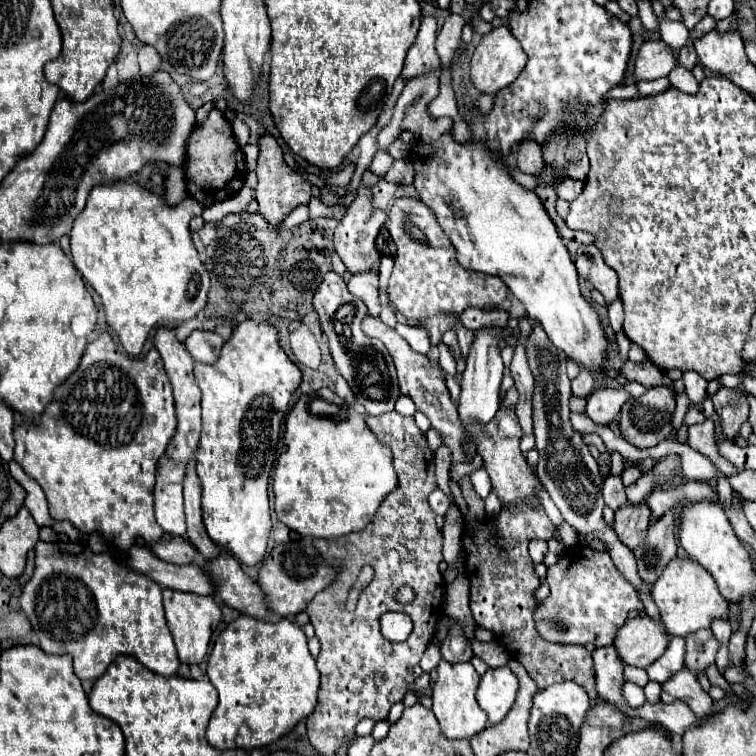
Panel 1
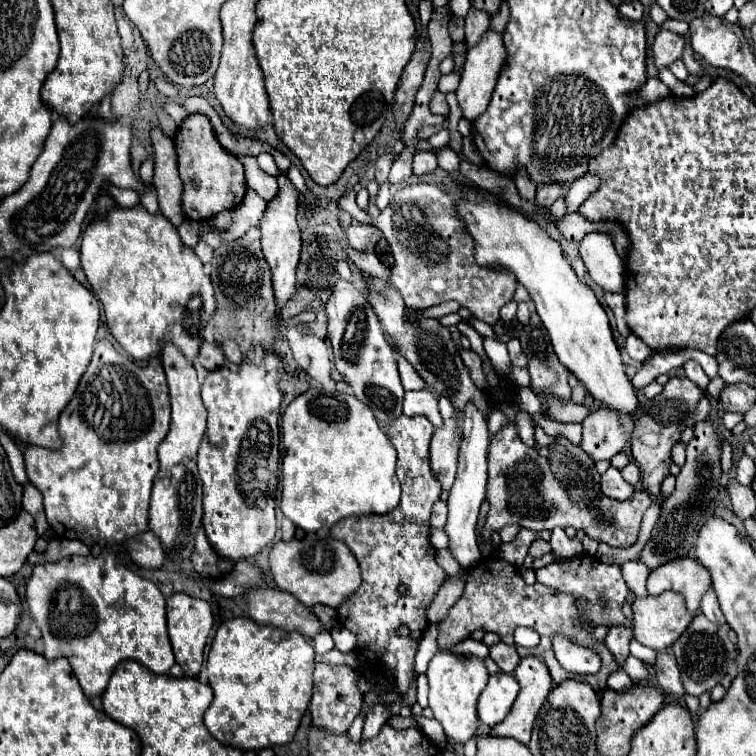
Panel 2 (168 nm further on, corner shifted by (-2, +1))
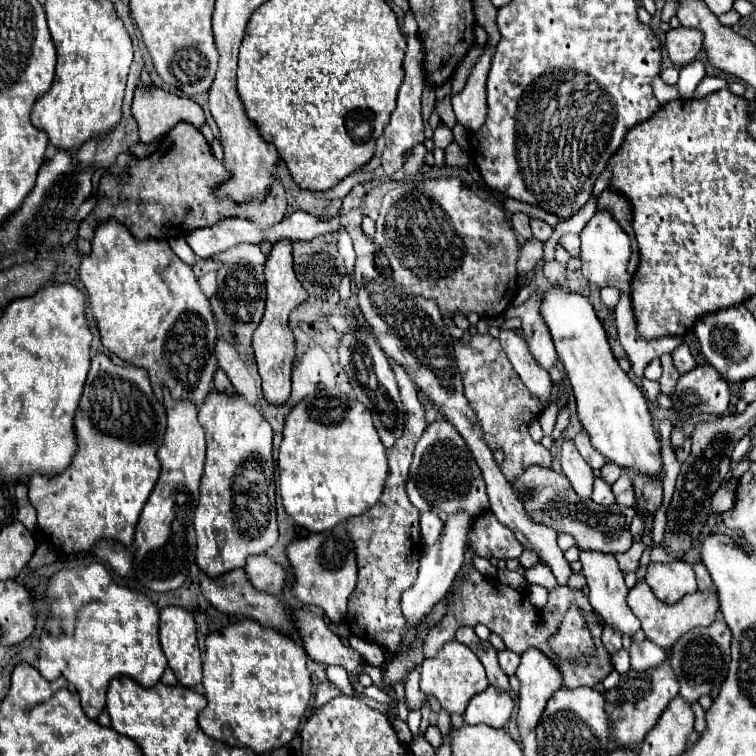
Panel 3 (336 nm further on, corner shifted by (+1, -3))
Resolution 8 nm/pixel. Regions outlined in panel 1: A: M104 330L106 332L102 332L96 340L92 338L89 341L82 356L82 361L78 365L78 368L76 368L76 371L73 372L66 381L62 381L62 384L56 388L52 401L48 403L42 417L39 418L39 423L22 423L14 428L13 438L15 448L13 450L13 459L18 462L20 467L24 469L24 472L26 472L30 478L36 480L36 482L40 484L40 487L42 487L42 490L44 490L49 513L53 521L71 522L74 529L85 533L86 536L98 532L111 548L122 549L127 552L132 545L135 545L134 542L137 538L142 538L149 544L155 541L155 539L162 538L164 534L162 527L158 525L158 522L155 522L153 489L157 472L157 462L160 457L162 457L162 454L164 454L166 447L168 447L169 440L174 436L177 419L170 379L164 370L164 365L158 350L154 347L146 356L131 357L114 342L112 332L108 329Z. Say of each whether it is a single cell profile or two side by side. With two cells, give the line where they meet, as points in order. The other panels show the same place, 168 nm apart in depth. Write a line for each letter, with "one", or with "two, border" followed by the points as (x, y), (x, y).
A: one

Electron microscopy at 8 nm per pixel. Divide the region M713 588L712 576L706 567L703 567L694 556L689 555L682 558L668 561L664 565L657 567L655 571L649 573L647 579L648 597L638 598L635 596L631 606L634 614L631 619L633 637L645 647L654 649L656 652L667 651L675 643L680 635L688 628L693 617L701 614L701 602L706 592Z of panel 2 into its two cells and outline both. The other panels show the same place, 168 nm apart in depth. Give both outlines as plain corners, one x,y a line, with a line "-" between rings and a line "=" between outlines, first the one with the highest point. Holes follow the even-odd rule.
692,555
660,565
649,573
647,579
649,595
659,596
665,592
680,594
692,618
701,614
701,602
710,588
713,588
710,572
=
674,592
661,593
659,596
648,594
646,598
635,596
631,608
634,612
631,619
633,637
656,652
669,650
693,619
686,610
682,596

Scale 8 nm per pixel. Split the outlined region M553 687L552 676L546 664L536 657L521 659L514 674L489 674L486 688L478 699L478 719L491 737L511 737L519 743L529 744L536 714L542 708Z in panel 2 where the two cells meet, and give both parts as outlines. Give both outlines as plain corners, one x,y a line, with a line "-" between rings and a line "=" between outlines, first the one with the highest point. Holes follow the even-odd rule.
536,657
521,659
514,670
513,676
517,679
520,686
514,704
512,704
510,712
503,721
500,721
500,723
494,725
494,727
486,729
485,732
491,734
491,737
511,737
516,739
519,743
529,744
536,714
540,711
540,708
542,708
549,691
553,687
552,676
548,672
546,664
=
489,674
486,688
478,699
478,719
482,728
489,729
503,721
510,712
520,686
513,674

